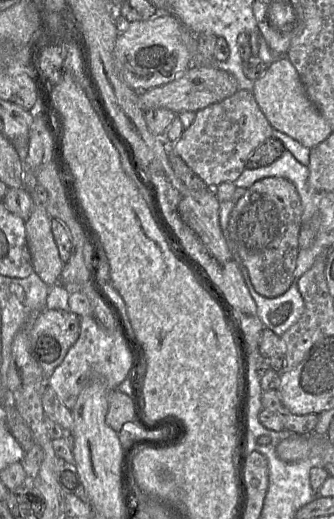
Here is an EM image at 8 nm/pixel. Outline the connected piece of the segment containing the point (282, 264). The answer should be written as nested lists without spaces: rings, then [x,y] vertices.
[[[282,177],[256,181],[234,203],[225,238],[236,261],[247,269],[256,292],[265,297],[283,295],[294,281],[301,215],[302,204],[295,186]]]

